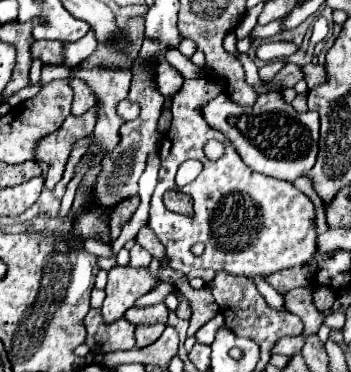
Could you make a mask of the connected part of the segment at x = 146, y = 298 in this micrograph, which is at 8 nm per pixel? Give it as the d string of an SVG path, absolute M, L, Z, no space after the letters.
M160 284L160 286L156 286L154 290L150 290L148 294L144 294L142 298L138 298L138 300L136 300L136 306L150 306L150 304L164 302L164 298L166 298L168 292L176 292L176 288L170 286L170 284Z

